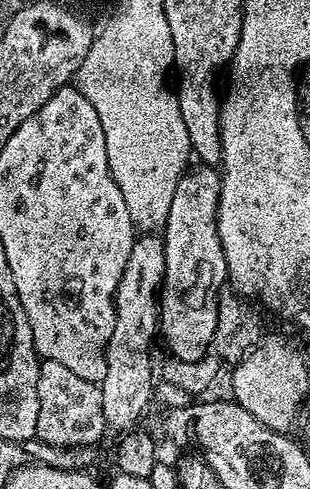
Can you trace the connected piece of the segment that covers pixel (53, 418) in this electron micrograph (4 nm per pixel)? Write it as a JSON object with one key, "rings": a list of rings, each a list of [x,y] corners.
{"rings":[[[41,359],[40,365],[37,438],[56,447],[87,447],[106,437],[100,386],[83,381],[67,365],[59,365],[59,361]]]}

